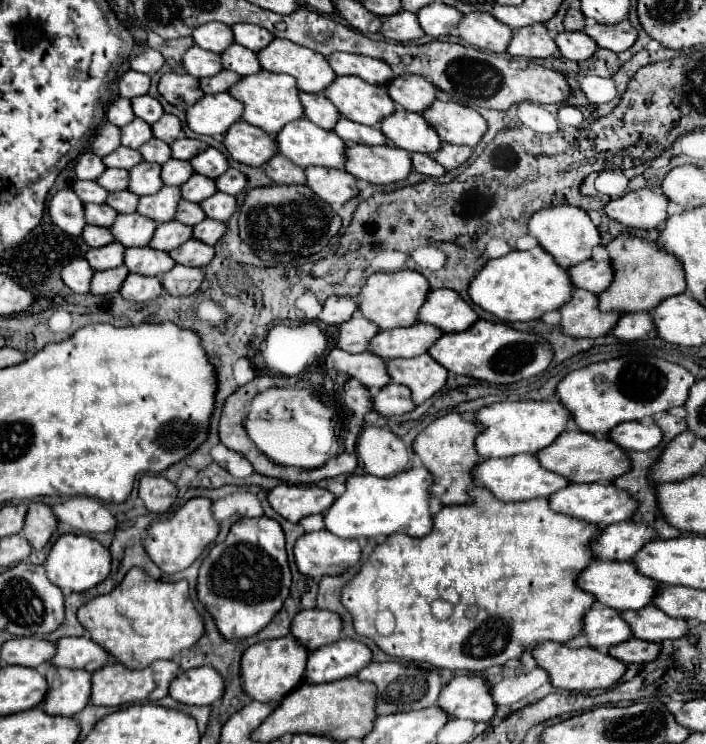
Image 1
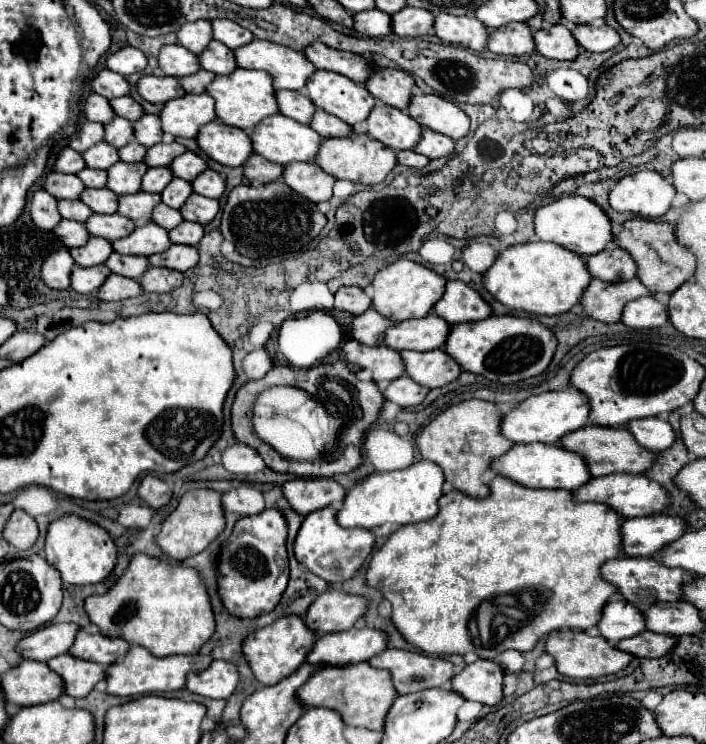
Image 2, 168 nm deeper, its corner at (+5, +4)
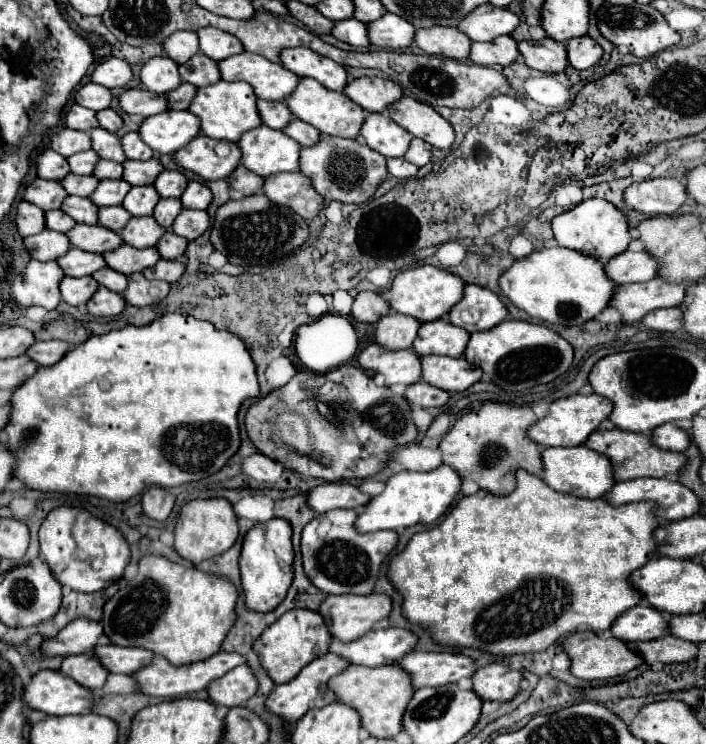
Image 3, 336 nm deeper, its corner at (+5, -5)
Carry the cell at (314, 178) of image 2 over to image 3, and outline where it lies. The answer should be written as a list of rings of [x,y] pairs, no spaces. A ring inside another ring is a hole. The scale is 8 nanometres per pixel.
[[[300,171],[268,177],[264,181],[264,195],[276,205],[294,209],[304,219],[314,219],[324,209],[324,199],[316,195],[308,177],[300,175]]]

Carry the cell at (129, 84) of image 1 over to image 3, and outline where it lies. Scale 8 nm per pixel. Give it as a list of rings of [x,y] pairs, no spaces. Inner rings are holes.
[[[86,83],[84,87],[80,87],[74,95],[74,101],[86,109],[92,109],[92,111],[102,111],[110,105],[112,101],[112,95],[106,87],[100,87],[96,83]]]

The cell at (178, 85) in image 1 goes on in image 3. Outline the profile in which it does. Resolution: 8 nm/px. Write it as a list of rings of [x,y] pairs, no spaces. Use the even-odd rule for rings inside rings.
[[[126,89],[118,101],[124,113],[140,115],[144,119],[162,113],[168,107],[168,103],[164,103],[164,95],[152,95],[150,91],[144,89]]]

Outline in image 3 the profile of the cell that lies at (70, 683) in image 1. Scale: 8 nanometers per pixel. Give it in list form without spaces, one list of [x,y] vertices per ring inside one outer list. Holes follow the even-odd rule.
[[[80,653],[80,655],[72,655],[72,657],[68,655],[64,659],[60,671],[92,691],[100,691],[108,677],[108,671],[104,669],[102,663],[98,663],[94,653]]]

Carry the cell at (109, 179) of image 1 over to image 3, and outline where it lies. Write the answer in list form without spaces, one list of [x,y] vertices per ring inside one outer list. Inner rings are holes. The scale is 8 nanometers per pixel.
[[[68,173],[60,181],[60,185],[66,189],[68,195],[78,195],[78,197],[88,197],[96,189],[96,183],[98,183],[98,179],[94,175],[80,177],[80,175],[72,175],[72,173]]]

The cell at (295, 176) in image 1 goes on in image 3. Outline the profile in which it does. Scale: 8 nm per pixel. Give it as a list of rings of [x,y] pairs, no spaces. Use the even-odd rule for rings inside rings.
[[[236,167],[232,171],[232,175],[228,177],[228,185],[236,191],[240,191],[242,195],[256,195],[256,193],[262,193],[262,185],[264,185],[264,179],[260,179],[258,175],[252,175],[246,167]]]

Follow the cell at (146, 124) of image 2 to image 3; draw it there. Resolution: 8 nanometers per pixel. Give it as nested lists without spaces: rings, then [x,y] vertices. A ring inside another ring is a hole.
[[[126,133],[122,139],[122,149],[124,149],[124,155],[126,159],[136,159],[136,161],[148,161],[154,157],[154,151],[144,147],[144,141],[140,139],[138,133]]]

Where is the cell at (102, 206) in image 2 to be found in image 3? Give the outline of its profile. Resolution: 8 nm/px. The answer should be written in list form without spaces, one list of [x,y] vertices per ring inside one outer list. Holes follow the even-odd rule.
[[[66,197],[62,207],[66,215],[72,215],[76,223],[86,223],[86,225],[96,225],[96,211],[98,207],[90,199],[80,199],[80,197]]]

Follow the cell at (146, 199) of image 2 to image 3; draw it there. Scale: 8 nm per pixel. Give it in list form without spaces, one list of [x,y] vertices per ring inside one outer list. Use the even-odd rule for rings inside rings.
[[[100,207],[98,209],[98,225],[108,227],[110,231],[120,233],[120,227],[124,227],[124,223],[128,223],[130,215],[126,211],[122,211],[122,207]]]

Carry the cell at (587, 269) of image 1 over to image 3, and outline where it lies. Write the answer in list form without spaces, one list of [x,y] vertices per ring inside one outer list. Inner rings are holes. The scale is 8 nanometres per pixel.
[[[624,251],[622,255],[616,255],[606,263],[608,277],[612,277],[612,281],[616,281],[618,285],[648,281],[658,273],[658,269],[658,259],[648,251]]]

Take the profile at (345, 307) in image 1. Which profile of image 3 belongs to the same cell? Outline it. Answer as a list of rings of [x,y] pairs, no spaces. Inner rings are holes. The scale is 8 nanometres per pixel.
[[[360,291],[350,311],[350,315],[362,323],[376,323],[376,319],[388,313],[390,313],[388,301],[384,299],[382,293],[374,293],[374,291]]]

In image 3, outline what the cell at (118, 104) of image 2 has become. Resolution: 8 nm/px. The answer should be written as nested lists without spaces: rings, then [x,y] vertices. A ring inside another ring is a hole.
[[[104,109],[104,111],[98,111],[96,113],[96,119],[98,119],[98,125],[110,133],[116,133],[120,127],[122,127],[122,119],[116,111],[112,109]]]

